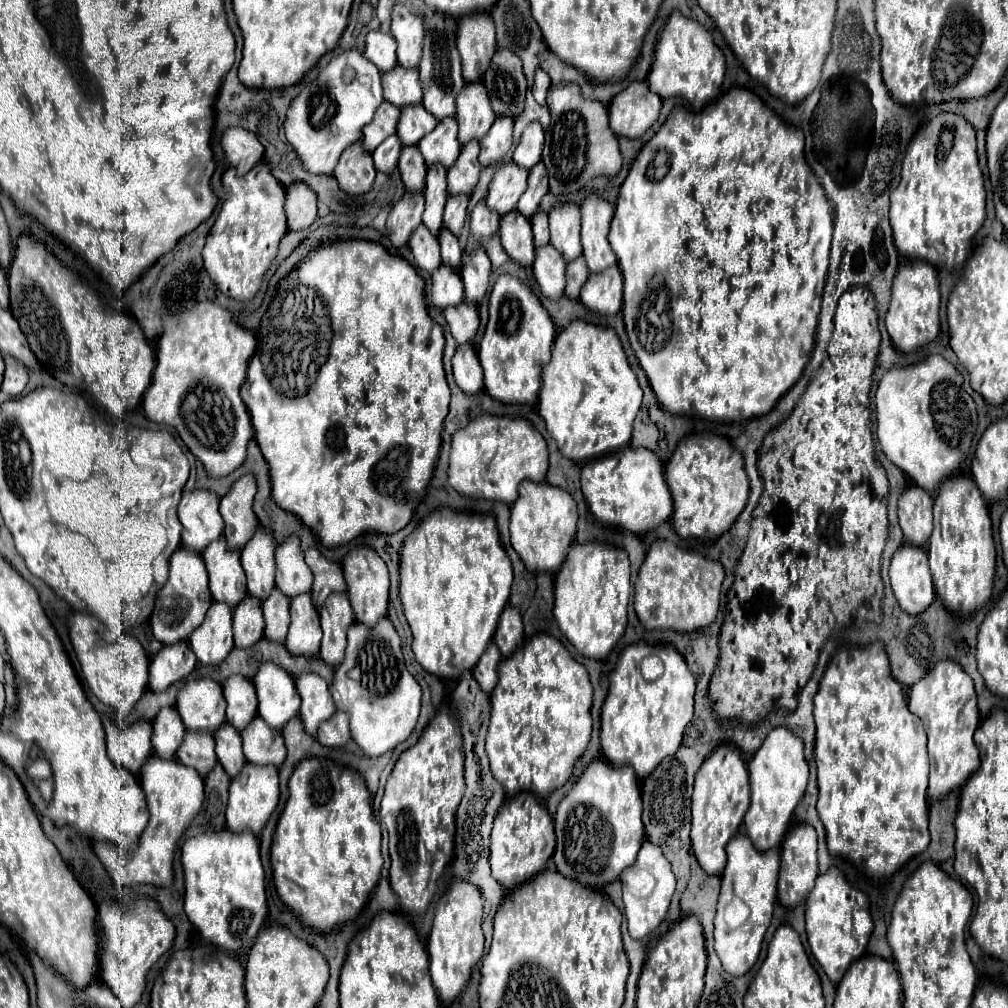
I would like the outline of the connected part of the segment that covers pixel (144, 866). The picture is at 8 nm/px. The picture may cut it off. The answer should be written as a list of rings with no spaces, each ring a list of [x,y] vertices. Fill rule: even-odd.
[[[152,755],[152,759],[148,759],[144,765],[144,771],[140,771],[140,785],[146,793],[150,811],[150,823],[142,835],[140,847],[130,855],[120,855],[120,851],[116,851],[116,847],[110,843],[94,843],[94,853],[118,887],[130,887],[138,883],[168,887],[174,879],[174,853],[178,839],[202,809],[204,779],[196,775],[192,767],[184,767],[176,759],[160,759],[158,755]]]

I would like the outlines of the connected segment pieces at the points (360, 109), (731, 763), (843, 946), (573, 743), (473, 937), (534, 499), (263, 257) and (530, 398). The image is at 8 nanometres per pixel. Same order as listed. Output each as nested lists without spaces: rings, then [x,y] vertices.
[[[350,49],[334,57],[318,77],[308,83],[292,101],[286,117],[286,137],[296,147],[306,171],[332,175],[346,147],[362,137],[362,127],[372,121],[378,105],[384,101],[380,71],[360,51]]]
[[[724,743],[712,751],[708,761],[704,761],[704,767],[700,767],[692,795],[692,851],[708,875],[722,875],[726,865],[726,845],[736,835],[748,805],[750,787],[746,763],[734,745]]]
[[[830,867],[828,873],[818,875],[816,885],[806,899],[806,933],[812,955],[834,985],[840,983],[848,965],[854,959],[862,957],[866,951],[866,943],[872,933],[868,897],[862,891],[854,889],[846,881],[844,873],[836,867]]]
[[[538,633],[528,639],[516,655],[510,655],[500,663],[498,675],[500,681],[492,691],[492,717],[486,735],[490,771],[508,795],[532,791],[538,797],[546,797],[570,779],[576,761],[588,749],[592,733],[592,683],[588,679],[588,671],[556,637]]]
[[[456,879],[436,907],[432,933],[428,937],[430,975],[444,1005],[450,1005],[462,993],[462,989],[472,977],[472,967],[484,955],[484,935],[480,923],[482,923],[480,891],[476,891],[474,885],[460,883],[460,879]]]
[[[522,483],[520,497],[512,503],[510,511],[510,541],[526,569],[534,573],[558,573],[576,535],[578,513],[572,495],[548,483]]]
[[[264,161],[248,175],[238,175],[236,169],[230,167],[222,175],[222,185],[226,199],[204,245],[204,267],[224,295],[236,301],[250,301],[258,293],[262,279],[278,253],[280,239],[288,231],[284,213],[286,189],[272,179]]]
[[[500,275],[490,295],[490,319],[482,337],[478,359],[484,369],[484,387],[504,405],[534,403],[540,387],[540,371],[550,361],[556,327],[538,297],[518,277]]]

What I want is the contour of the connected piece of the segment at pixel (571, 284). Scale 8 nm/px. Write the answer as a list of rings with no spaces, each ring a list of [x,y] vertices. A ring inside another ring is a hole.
[[[578,257],[576,261],[568,263],[568,285],[566,285],[566,295],[570,299],[578,299],[580,297],[580,289],[586,283],[590,271],[586,267],[584,257]]]

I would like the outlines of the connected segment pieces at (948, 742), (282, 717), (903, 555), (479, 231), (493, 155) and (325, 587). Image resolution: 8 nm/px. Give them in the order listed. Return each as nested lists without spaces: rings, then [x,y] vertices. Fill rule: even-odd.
[[[938,663],[924,679],[920,679],[920,683],[916,683],[916,687],[910,689],[908,707],[926,727],[930,751],[928,797],[940,801],[950,791],[960,789],[980,767],[980,755],[974,743],[974,731],[980,723],[974,683],[958,663]]]
[[[264,663],[256,673],[254,687],[258,693],[258,715],[276,731],[298,717],[300,695],[294,679],[276,667],[276,663]]]
[[[902,545],[890,563],[890,583],[900,607],[918,615],[934,601],[934,585],[928,569],[928,555],[922,547]]]
[[[476,205],[470,213],[470,241],[466,245],[466,253],[474,253],[482,247],[484,241],[488,241],[492,235],[496,235],[500,229],[500,215],[496,211],[490,211],[486,205]]]
[[[498,117],[492,125],[492,131],[484,139],[480,139],[480,163],[484,167],[498,163],[508,153],[508,149],[512,147],[512,129],[514,119]]]
[[[310,547],[304,551],[306,563],[314,573],[314,585],[312,585],[312,603],[314,607],[320,607],[326,597],[334,591],[346,591],[346,579],[342,573],[342,567],[334,561],[328,561],[316,547]]]

